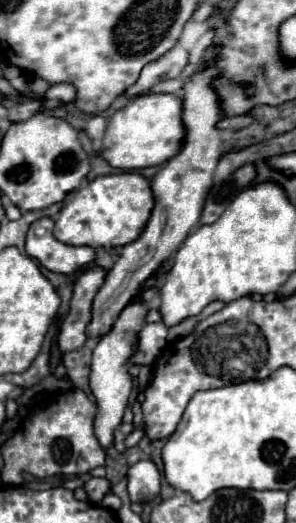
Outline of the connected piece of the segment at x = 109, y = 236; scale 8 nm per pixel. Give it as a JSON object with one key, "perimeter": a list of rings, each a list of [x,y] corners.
{"perimeter":[[[118,172],[108,176],[98,176],[86,188],[78,190],[76,198],[66,204],[54,226],[54,236],[72,246],[90,246],[90,248],[114,248],[134,242],[154,208],[154,196],[150,182],[138,172]]]}

